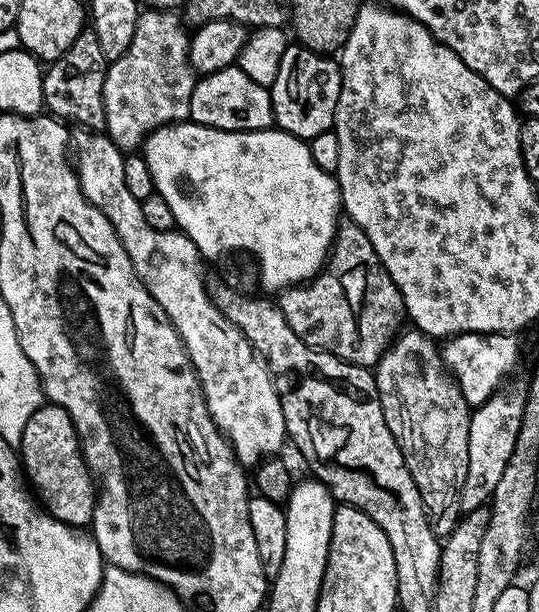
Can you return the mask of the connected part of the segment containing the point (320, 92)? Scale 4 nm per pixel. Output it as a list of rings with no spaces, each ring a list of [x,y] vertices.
[[[301,45],[287,46],[276,81],[268,89],[277,130],[287,131],[289,135],[307,141],[331,130],[341,88],[342,69],[337,58],[317,55],[312,49]]]

